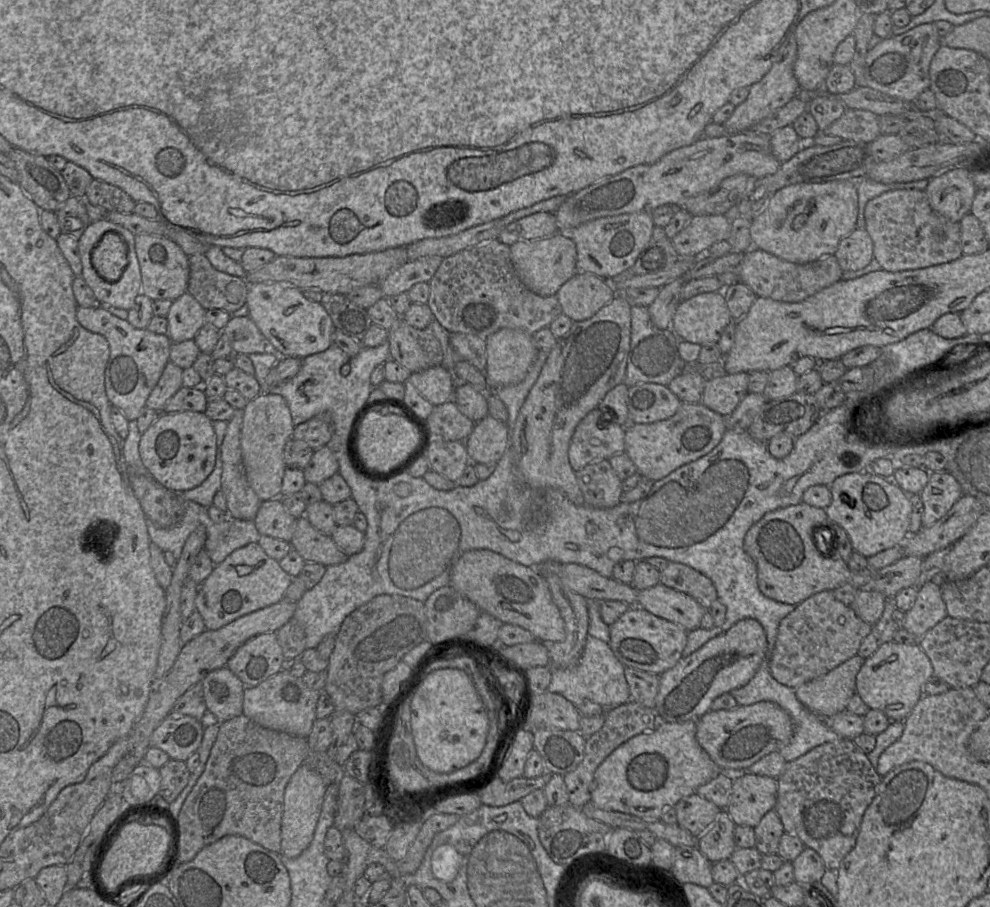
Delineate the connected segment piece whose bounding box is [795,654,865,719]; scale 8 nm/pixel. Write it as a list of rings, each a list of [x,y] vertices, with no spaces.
[[[857,654],[827,674],[800,685],[795,689],[797,699],[822,719],[846,711],[856,693],[856,676],[864,662]]]

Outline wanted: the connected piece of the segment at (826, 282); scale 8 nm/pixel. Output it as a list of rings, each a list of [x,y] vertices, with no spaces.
[[[751,248],[743,253],[743,258],[737,266],[737,272],[740,282],[747,285],[757,297],[794,303],[801,302],[839,281],[843,270],[834,255],[804,264],[796,264],[782,260],[763,250]]]

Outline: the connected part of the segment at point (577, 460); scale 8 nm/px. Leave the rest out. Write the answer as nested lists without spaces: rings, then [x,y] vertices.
[[[598,409],[576,426],[569,446],[569,462],[575,472],[586,465],[625,451],[626,427],[608,421]]]

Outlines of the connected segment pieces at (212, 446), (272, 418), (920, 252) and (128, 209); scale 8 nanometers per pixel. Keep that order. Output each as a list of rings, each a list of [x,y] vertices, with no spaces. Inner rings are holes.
[[[202,412],[160,413],[141,435],[139,454],[151,477],[165,488],[183,492],[196,488],[216,464],[217,437],[212,420]]]
[[[261,392],[248,401],[243,409],[242,460],[248,483],[262,502],[281,495],[282,480],[287,467],[283,452],[287,441],[292,437],[294,427],[287,402],[281,395]]]
[[[896,189],[869,200],[865,206],[866,230],[873,241],[873,257],[883,270],[898,272],[951,262],[963,255],[961,224],[932,209],[925,191]]]
[[[95,179],[88,185],[84,199],[87,203],[103,207],[107,212],[119,212],[121,214],[134,213],[136,204],[120,188]]]

